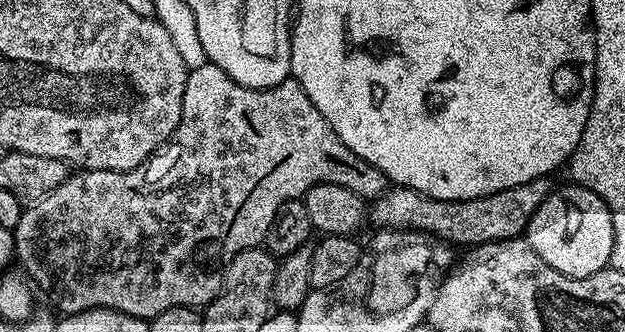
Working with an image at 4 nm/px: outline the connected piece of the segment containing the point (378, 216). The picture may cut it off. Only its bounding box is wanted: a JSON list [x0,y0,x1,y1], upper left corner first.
[368,177,552,248]

